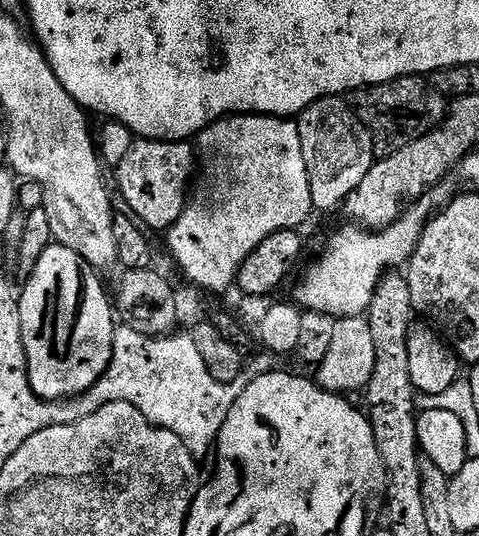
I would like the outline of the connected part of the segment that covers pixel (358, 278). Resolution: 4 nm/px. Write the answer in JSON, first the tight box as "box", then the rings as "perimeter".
{"box":[296,200,435,319],"perimeter":[[[427,200],[414,201],[392,226],[386,226],[380,232],[370,232],[356,224],[345,224],[330,240],[325,255],[317,262],[317,267],[298,288],[296,305],[302,311],[314,310],[335,319],[364,315],[381,279],[404,267],[413,257],[425,224],[435,210],[435,206],[425,201]]]}

